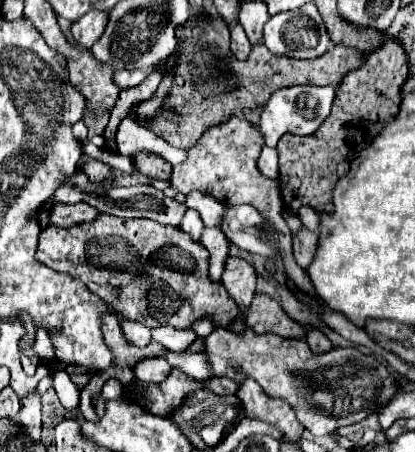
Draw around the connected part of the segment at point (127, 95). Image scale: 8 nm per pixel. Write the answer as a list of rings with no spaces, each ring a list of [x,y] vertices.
[[[157,69],[157,71],[151,71],[147,79],[145,79],[141,85],[121,91],[121,95],[119,95],[115,107],[113,107],[113,111],[111,111],[111,119],[109,119],[109,123],[107,123],[107,127],[105,127],[105,131],[103,131],[105,147],[107,147],[109,153],[117,153],[115,133],[117,133],[117,127],[119,127],[119,123],[123,121],[123,117],[129,115],[129,111],[131,111],[131,107],[133,107],[135,103],[141,103],[141,101],[150,99],[162,79],[163,69]]]

